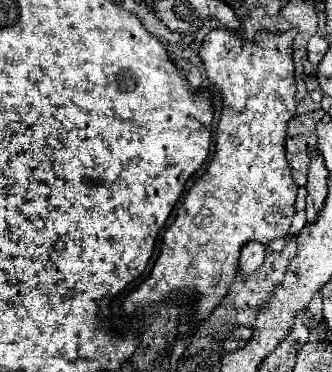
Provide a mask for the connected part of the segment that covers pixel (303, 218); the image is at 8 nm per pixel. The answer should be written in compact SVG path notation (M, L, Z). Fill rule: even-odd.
M304 210L298 211L292 218L291 226L288 230L289 240L295 240L297 234L302 230L302 228L307 223L307 216Z

